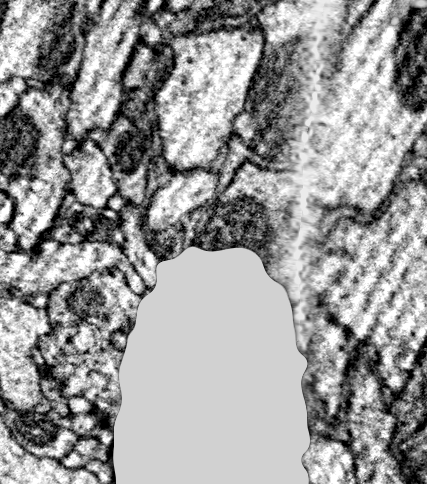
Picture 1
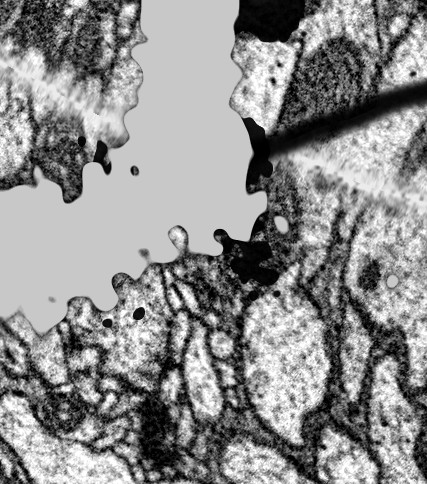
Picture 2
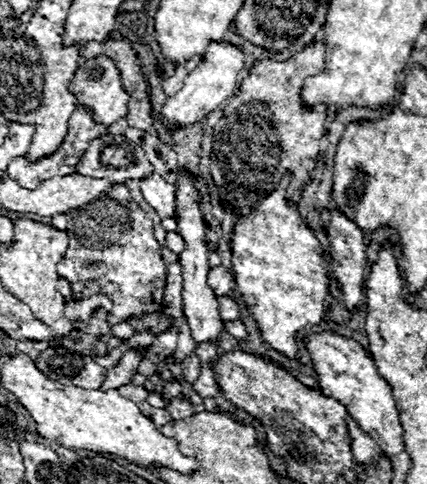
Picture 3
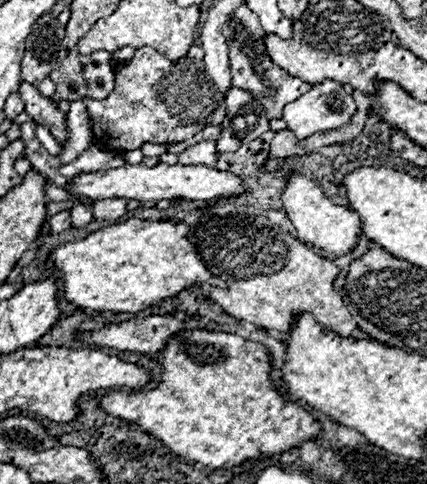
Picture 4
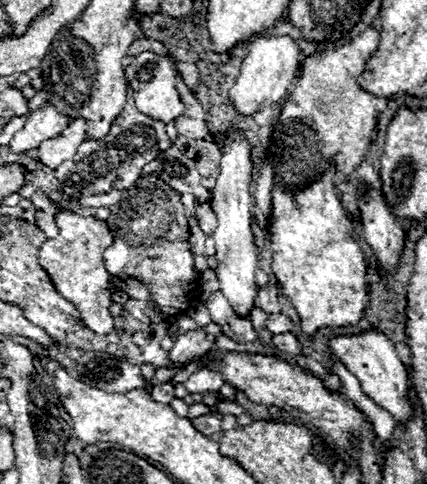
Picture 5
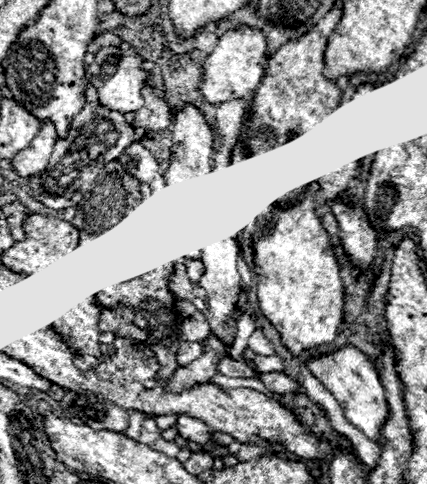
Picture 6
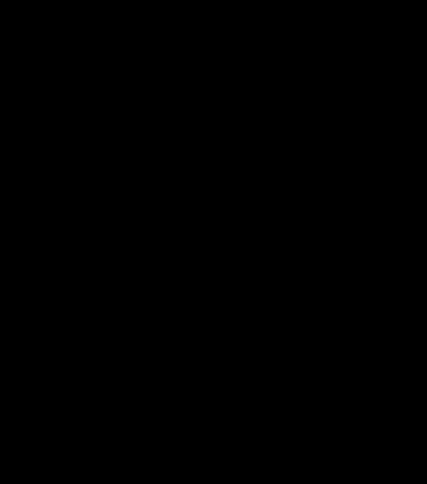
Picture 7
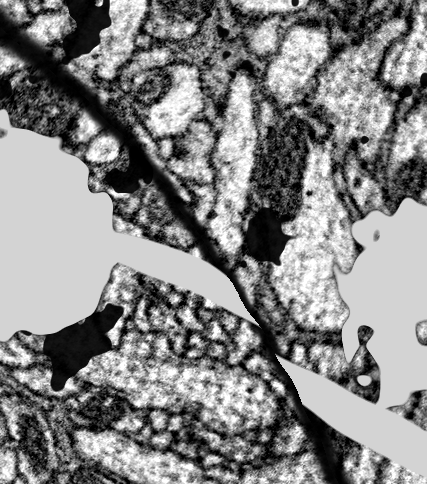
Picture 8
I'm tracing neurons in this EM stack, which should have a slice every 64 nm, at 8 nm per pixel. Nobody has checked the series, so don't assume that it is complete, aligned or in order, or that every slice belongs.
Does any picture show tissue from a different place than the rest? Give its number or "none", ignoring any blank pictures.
none

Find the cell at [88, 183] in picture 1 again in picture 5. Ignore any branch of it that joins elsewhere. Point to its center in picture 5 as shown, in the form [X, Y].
[153, 78]

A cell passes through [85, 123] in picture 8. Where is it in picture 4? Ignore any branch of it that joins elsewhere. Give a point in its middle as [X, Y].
[292, 1]

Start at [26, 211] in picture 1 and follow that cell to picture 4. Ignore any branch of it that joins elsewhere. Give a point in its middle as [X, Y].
[339, 41]

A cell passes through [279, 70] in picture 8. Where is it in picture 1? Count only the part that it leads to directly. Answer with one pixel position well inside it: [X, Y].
[187, 192]

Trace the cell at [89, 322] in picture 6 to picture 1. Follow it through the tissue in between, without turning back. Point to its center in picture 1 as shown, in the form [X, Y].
[5, 341]

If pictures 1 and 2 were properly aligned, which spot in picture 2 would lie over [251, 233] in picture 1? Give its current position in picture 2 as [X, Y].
[276, 209]

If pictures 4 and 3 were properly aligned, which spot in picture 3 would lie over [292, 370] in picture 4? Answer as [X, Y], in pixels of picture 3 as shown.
[368, 86]

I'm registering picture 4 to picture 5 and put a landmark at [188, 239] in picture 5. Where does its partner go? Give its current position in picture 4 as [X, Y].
[169, 137]

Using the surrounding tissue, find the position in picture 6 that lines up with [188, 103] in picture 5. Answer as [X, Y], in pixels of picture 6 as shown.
[144, 99]

